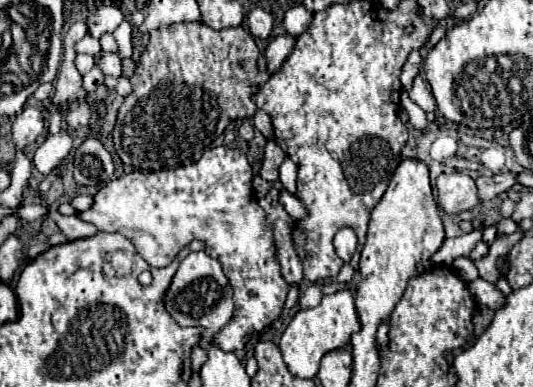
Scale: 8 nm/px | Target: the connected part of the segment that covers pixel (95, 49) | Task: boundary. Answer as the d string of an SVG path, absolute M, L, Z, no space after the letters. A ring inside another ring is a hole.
M87 34L82 40L77 42L75 50L77 53L85 53L94 56L101 50L101 46L99 40Z

